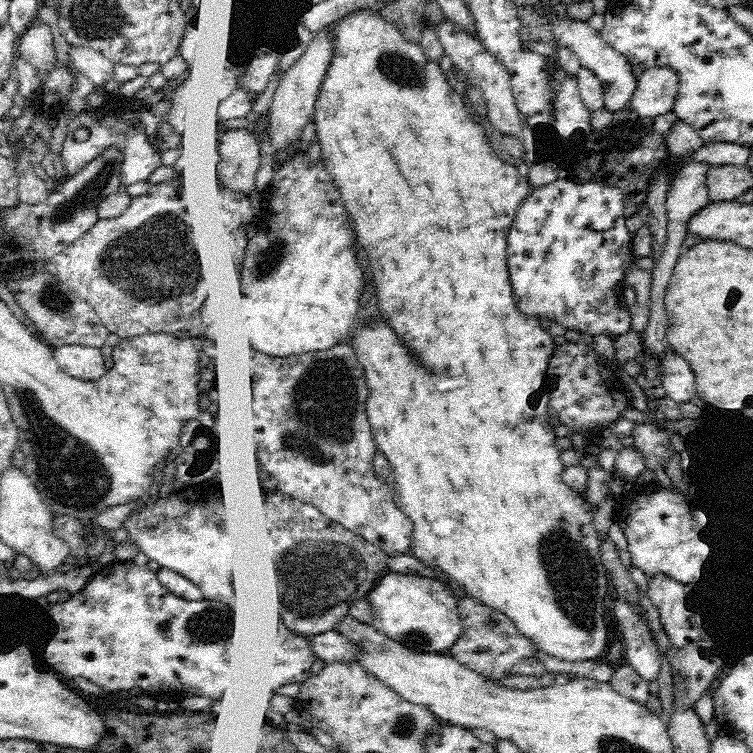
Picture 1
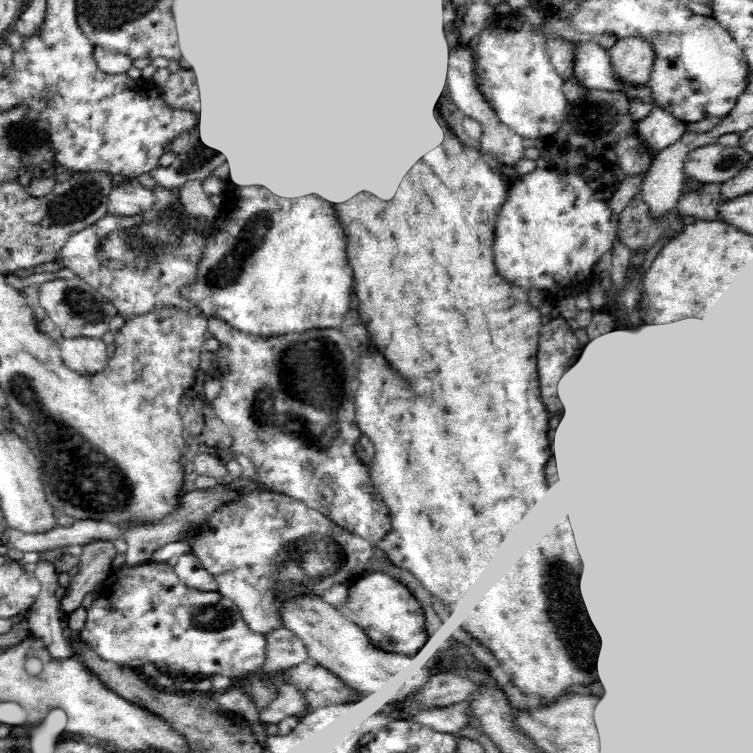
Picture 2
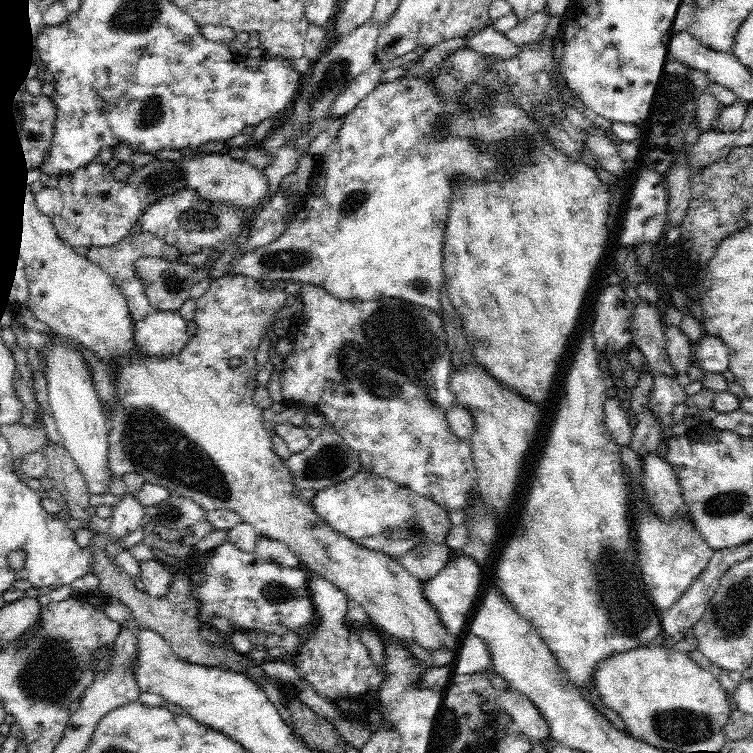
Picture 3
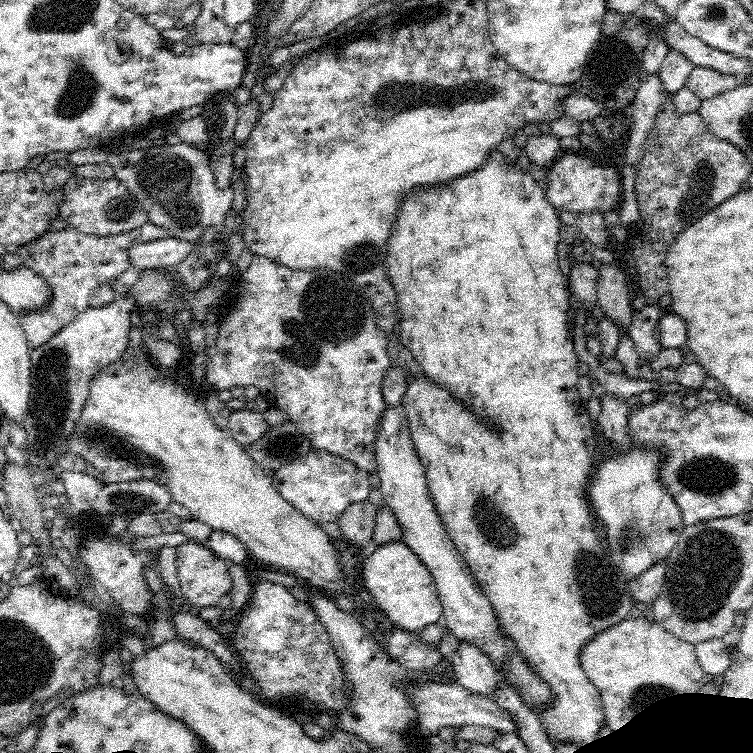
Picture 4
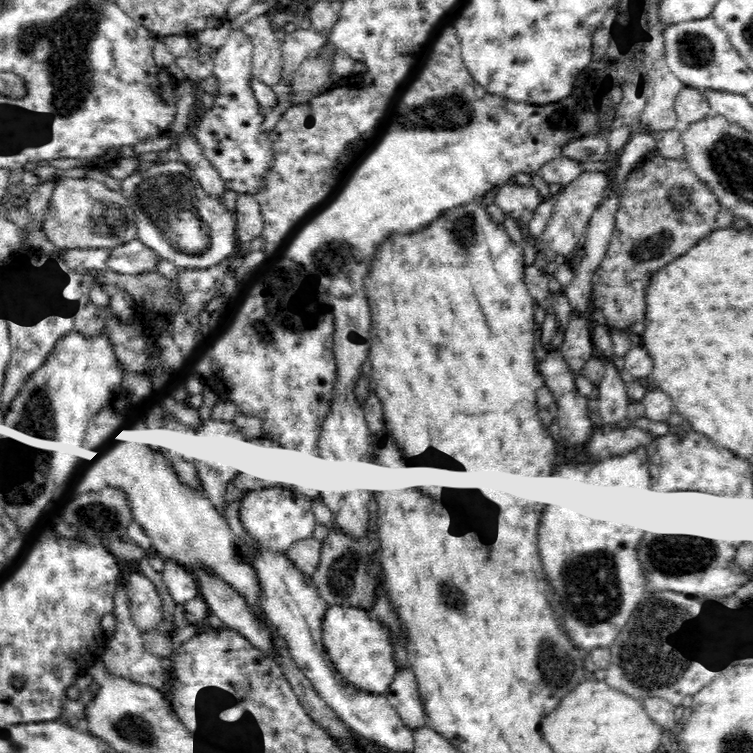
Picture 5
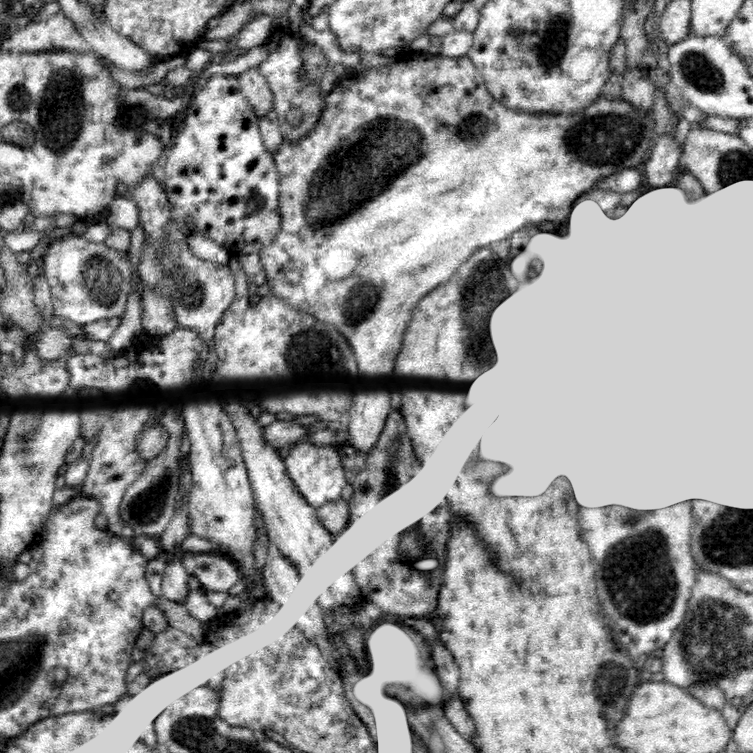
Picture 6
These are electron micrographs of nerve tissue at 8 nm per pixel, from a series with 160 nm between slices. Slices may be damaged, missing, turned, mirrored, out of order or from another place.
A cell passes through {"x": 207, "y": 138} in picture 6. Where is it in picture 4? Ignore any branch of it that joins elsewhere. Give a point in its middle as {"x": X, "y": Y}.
{"x": 240, "y": 6}

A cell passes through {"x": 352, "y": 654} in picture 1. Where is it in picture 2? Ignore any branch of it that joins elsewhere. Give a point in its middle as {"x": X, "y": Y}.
{"x": 285, "y": 649}

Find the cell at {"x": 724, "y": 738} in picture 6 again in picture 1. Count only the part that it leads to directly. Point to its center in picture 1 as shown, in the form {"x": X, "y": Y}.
{"x": 572, "y": 726}

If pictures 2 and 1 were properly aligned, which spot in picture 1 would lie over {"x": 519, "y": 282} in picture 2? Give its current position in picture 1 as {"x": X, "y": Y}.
{"x": 540, "y": 292}

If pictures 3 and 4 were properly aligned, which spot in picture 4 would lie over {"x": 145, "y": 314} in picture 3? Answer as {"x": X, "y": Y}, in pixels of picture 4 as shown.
{"x": 82, "y": 305}

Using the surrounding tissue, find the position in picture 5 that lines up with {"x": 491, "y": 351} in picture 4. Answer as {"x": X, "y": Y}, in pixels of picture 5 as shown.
{"x": 451, "y": 381}

